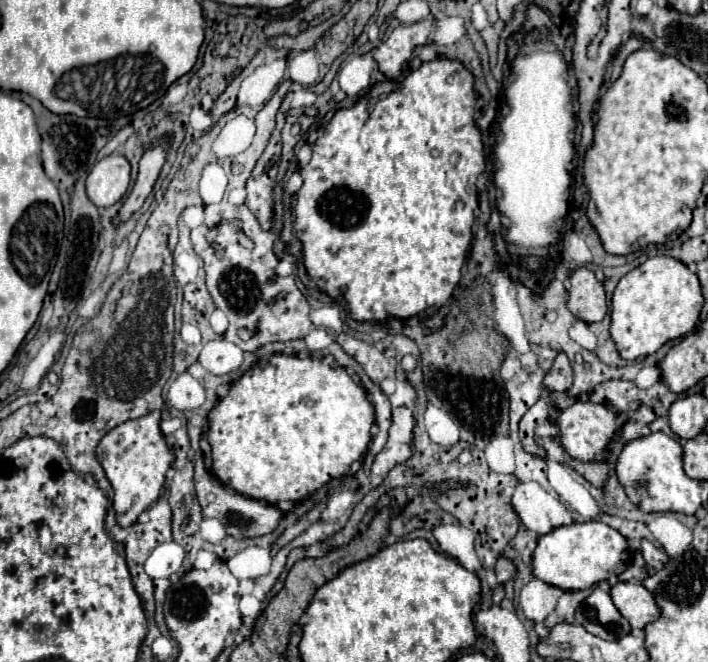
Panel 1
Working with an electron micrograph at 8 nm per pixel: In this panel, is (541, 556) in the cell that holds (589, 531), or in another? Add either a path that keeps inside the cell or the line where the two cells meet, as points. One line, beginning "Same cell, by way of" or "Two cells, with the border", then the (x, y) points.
Same cell, by way of (586, 550), (554, 563)

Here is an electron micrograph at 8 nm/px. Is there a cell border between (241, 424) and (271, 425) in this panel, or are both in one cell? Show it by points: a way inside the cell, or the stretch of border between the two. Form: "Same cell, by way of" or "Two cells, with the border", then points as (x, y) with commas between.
Same cell, by way of (258, 427)

